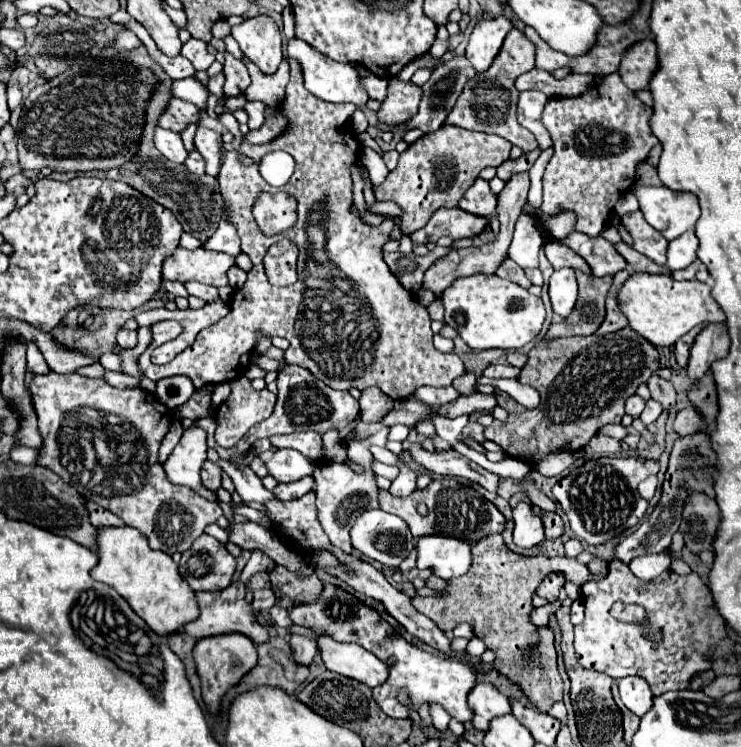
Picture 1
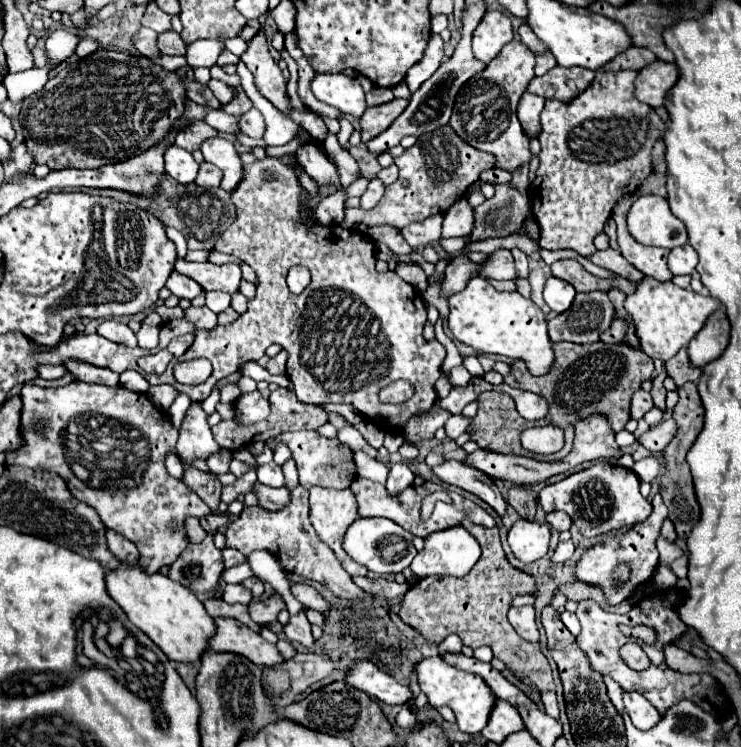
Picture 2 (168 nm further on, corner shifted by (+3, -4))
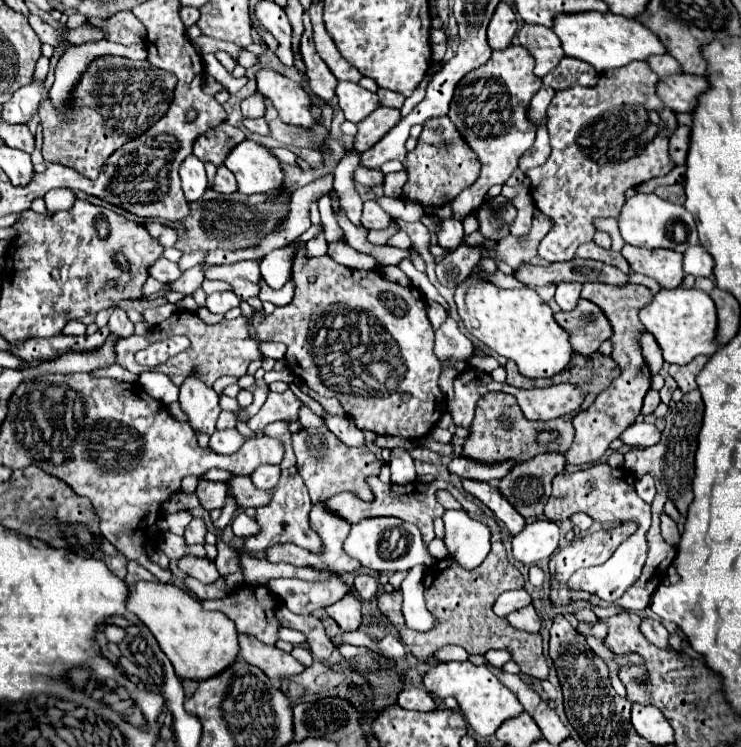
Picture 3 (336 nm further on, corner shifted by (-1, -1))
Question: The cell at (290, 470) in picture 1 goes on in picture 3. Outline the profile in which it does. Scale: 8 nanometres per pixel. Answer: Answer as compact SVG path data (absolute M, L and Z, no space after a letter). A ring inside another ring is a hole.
M258 465L254 473L250 475L250 479L256 485L256 489L262 489L262 491L274 489L280 479L280 467L278 465Z

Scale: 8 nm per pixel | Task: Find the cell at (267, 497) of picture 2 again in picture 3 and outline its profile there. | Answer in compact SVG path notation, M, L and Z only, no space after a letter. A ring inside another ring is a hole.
M230 477L228 479L228 489L230 489L230 495L236 499L236 505L240 509L266 505L268 497L272 497L272 491L260 493L260 489L256 489L252 485L250 477Z

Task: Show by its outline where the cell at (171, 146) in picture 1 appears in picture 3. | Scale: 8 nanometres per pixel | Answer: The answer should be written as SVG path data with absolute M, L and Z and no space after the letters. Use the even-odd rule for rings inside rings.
M186 157L184 165L180 167L180 179L182 179L182 191L186 201L198 201L204 191L208 189L208 179L204 171L204 163L196 161L196 157Z

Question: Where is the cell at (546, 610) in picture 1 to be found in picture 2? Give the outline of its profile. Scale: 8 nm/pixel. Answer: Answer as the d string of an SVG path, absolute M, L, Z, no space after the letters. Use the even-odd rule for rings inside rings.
M534 606L512 608L508 612L508 620L520 636L524 636L530 642L538 640L538 626L536 626L536 620L534 620Z

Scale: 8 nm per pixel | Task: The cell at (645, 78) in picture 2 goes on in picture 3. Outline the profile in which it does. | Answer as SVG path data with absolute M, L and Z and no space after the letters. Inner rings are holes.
M682 73L680 77L666 77L658 85L658 93L670 109L676 113L692 113L698 103L698 97L710 87L706 77L696 77Z

